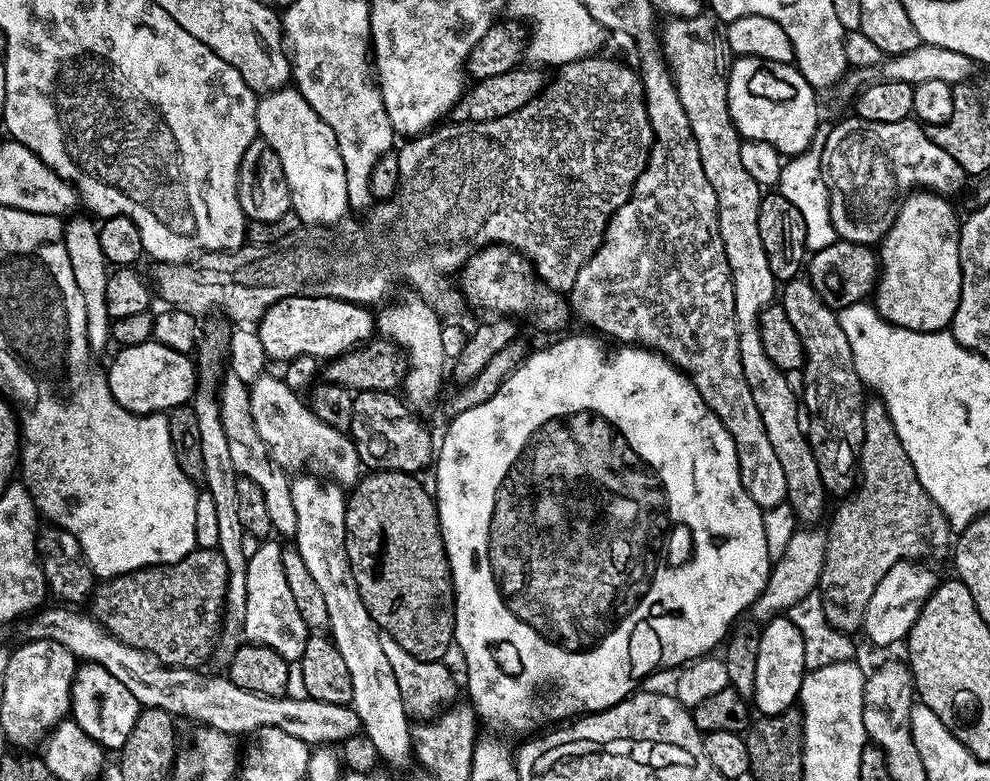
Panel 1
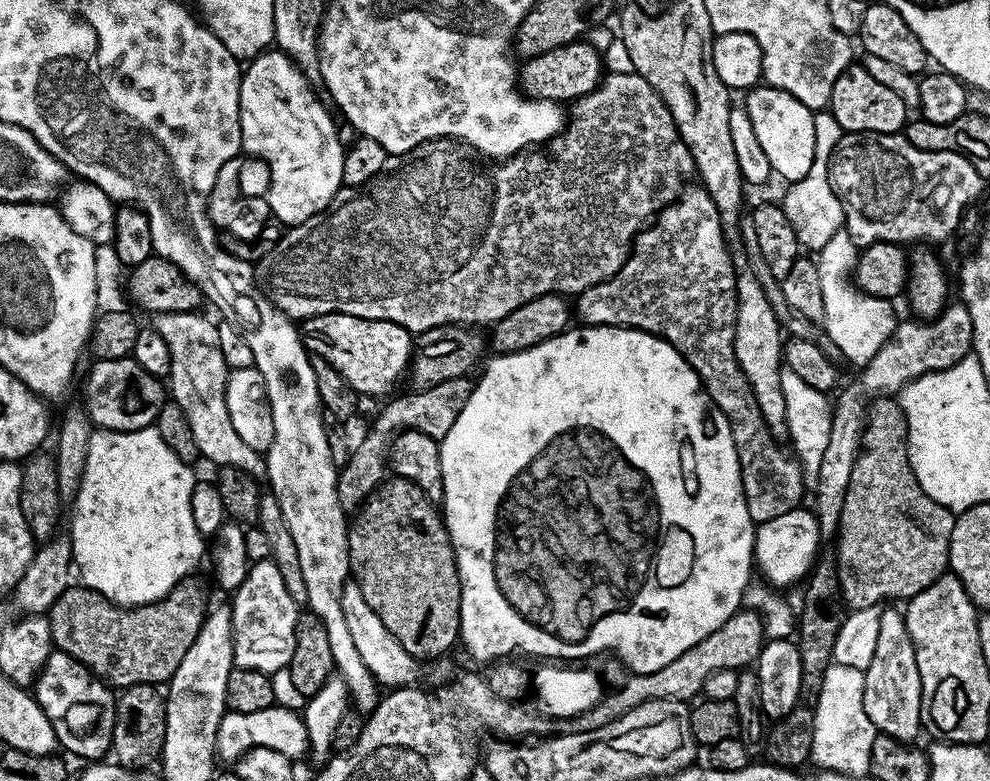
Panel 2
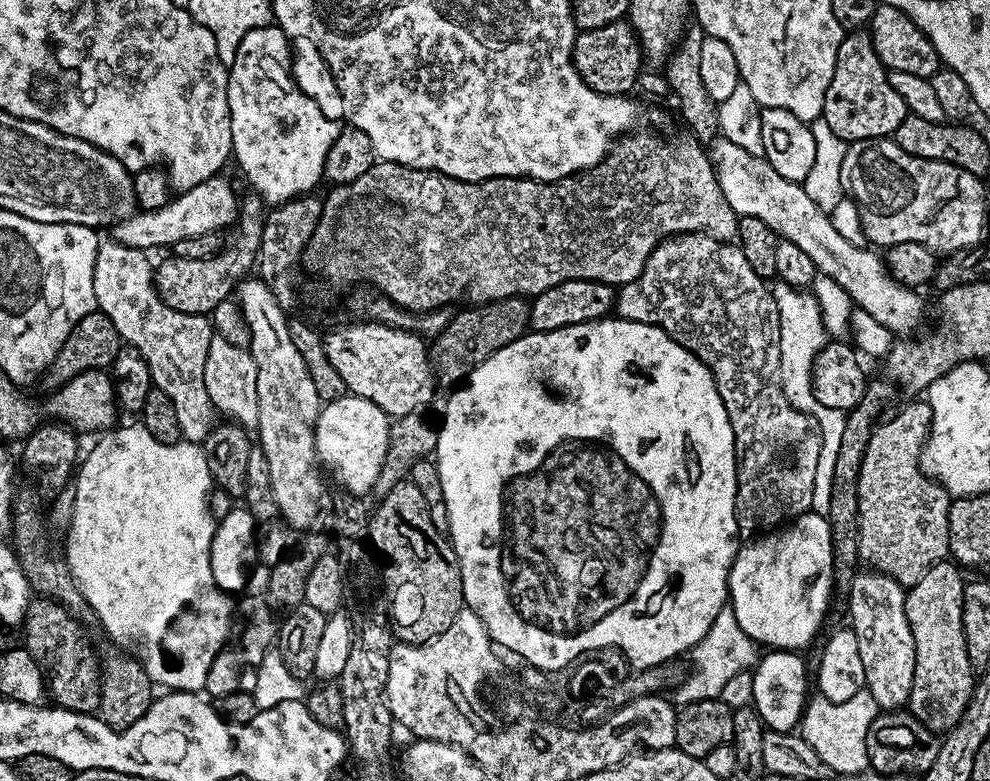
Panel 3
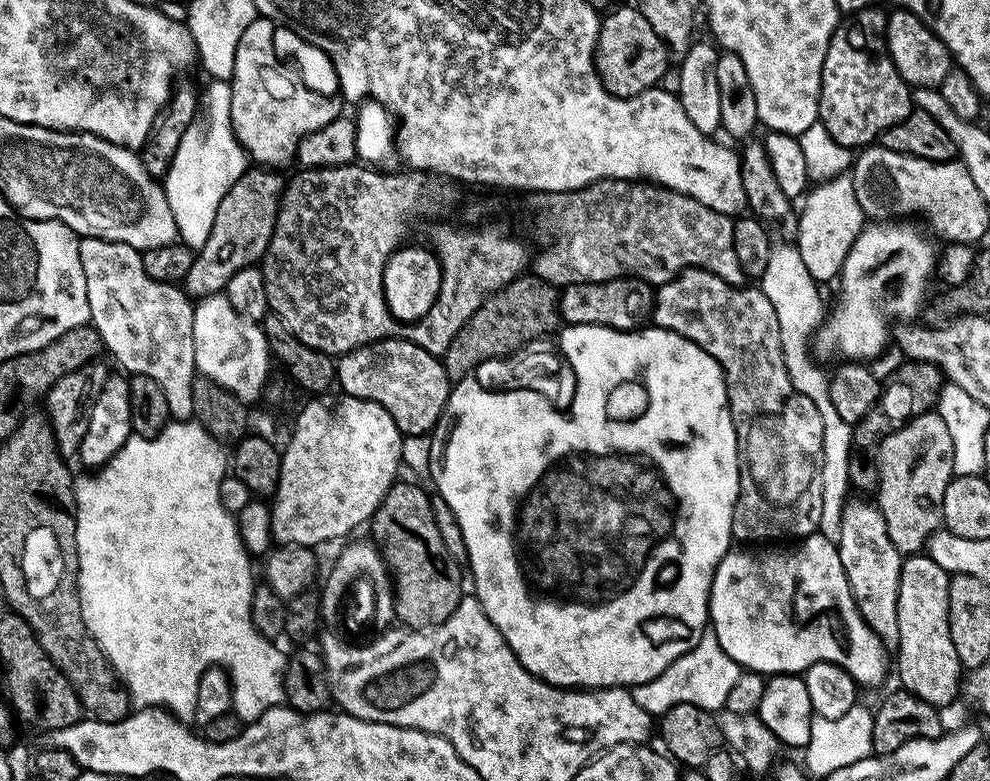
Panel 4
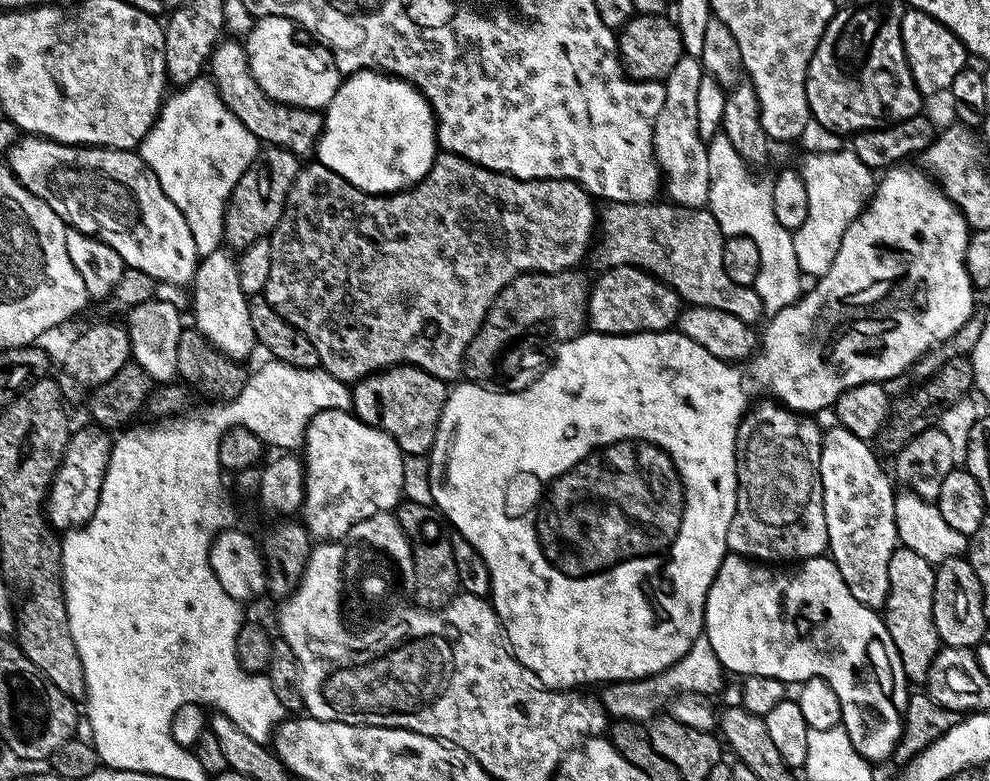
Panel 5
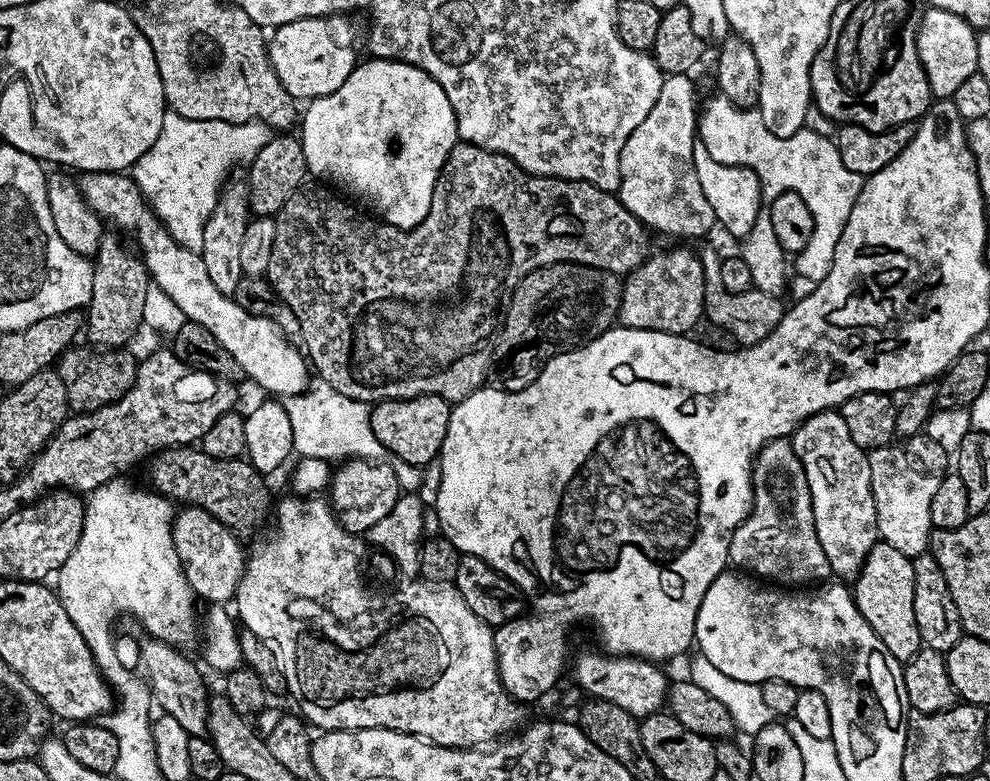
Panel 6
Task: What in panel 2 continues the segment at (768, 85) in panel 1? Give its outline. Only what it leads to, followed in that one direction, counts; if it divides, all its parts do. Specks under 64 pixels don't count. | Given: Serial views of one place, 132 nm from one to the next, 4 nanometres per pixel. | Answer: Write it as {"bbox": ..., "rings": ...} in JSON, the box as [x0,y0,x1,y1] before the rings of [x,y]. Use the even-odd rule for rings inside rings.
{"bbox":[744,84,818,184],"rings":[[[765,84],[749,89],[745,96],[744,107],[753,123],[754,134],[757,135],[758,142],[762,143],[762,150],[765,151],[766,158],[770,159],[773,173],[778,178],[784,178],[788,184],[800,181],[809,173],[818,147],[813,109],[803,106],[788,91]]]}

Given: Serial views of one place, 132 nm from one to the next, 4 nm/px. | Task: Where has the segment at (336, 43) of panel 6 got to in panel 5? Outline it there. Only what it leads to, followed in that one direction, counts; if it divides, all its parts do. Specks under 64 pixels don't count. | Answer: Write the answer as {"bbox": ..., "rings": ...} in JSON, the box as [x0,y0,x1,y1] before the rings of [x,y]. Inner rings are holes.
{"bbox":[246,16,342,110],"rings":[[[261,16],[255,23],[246,39],[248,65],[254,74],[254,82],[258,82],[266,95],[280,104],[313,110],[327,108],[342,79],[331,52],[311,43],[303,44],[296,37],[297,25],[281,16]]]}

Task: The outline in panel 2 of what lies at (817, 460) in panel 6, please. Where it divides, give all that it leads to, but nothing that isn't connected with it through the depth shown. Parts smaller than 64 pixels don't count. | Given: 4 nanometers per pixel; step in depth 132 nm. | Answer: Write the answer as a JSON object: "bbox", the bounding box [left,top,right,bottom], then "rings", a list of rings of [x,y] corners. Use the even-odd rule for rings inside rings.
{"bbox":[863,606,922,742],"rings":[[[888,606],[880,613],[878,647],[874,649],[874,658],[870,658],[870,666],[863,669],[864,705],[866,718],[870,718],[877,733],[912,742],[920,732],[920,720],[922,724],[922,682],[914,642],[906,630],[904,612],[896,608],[899,607]]]}

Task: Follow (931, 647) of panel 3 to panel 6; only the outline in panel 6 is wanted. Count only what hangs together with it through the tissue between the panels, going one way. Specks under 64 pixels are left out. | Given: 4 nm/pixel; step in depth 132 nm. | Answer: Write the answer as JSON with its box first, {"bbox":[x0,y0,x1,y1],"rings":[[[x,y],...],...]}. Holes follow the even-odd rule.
{"bbox":[854,542,921,662],"rings":[[[878,542],[870,550],[859,576],[854,581],[854,599],[862,618],[870,622],[870,630],[882,638],[886,650],[901,662],[913,660],[921,650],[918,622],[914,620],[913,557],[894,550],[894,546]]]}

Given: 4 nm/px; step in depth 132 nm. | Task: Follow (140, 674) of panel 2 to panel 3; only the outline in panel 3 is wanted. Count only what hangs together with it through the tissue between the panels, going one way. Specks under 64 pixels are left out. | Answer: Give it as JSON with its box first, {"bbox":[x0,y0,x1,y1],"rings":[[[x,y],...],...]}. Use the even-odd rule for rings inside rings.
{"bbox":[22,598,100,714],"rings":[[[51,598],[29,599],[24,615],[22,644],[37,664],[48,671],[46,688],[56,699],[53,701],[71,712],[92,714],[100,707],[100,670],[80,624],[77,617]]]}

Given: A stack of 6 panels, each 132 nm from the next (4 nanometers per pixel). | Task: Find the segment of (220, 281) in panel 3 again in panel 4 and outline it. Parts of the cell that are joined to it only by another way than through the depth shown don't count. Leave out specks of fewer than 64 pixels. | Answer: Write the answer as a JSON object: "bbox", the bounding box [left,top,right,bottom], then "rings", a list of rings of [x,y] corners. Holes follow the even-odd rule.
{"bbox":[182,166,285,297],"rings":[[[263,166],[249,167],[248,171],[226,190],[226,198],[218,202],[218,217],[228,216],[228,228],[213,228],[206,246],[195,253],[193,265],[182,281],[182,287],[189,297],[219,296],[227,289],[230,278],[238,270],[259,265],[270,246],[274,234],[274,222],[280,209],[280,199],[284,193],[285,177],[279,171]]]}

